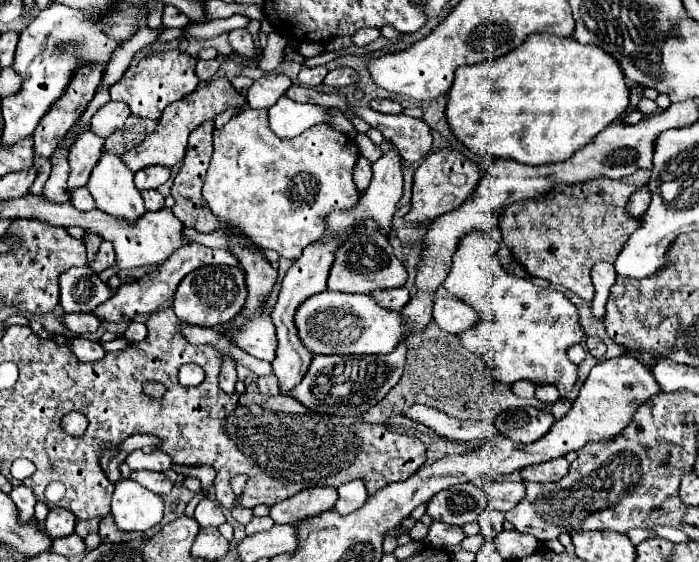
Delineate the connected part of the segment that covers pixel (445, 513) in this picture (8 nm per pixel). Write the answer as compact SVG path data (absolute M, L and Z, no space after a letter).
M466 482L438 492L428 502L426 512L434 520L454 524L454 526L464 526L468 522L476 522L478 516L488 506L490 502L486 502L486 494L482 494L482 486Z

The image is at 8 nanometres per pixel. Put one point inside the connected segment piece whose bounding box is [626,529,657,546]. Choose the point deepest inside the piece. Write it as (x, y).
(636, 536)

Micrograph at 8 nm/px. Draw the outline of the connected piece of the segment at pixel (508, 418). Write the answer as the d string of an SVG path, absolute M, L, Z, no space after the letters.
M524 406L502 412L494 420L498 434L510 438L516 444L532 444L548 434L554 424L554 416L548 410Z

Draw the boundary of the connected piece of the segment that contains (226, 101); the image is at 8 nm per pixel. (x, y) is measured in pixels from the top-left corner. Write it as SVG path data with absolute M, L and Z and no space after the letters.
M218 76L208 86L198 88L192 94L188 94L186 98L170 104L164 110L162 118L158 120L158 130L154 130L140 146L126 152L122 156L122 160L130 166L132 172L136 172L140 168L146 168L146 166L154 166L154 164L174 166L176 162L182 162L182 158L186 154L188 136L190 136L192 130L196 130L206 120L214 120L218 114L222 114L230 108L238 108L238 106L246 106L246 104L248 104L246 98L232 86L232 82L226 76Z

